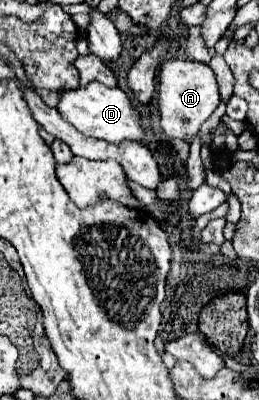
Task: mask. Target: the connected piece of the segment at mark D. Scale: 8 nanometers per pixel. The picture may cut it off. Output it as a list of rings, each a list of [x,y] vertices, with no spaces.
[[[89,83],[87,87],[79,87],[75,91],[63,91],[61,101],[57,105],[59,113],[63,115],[65,121],[75,125],[83,135],[99,137],[111,143],[121,143],[125,139],[141,141],[145,137],[145,127],[143,127],[143,117],[127,97],[127,93],[119,87],[105,87],[103,83]]]

